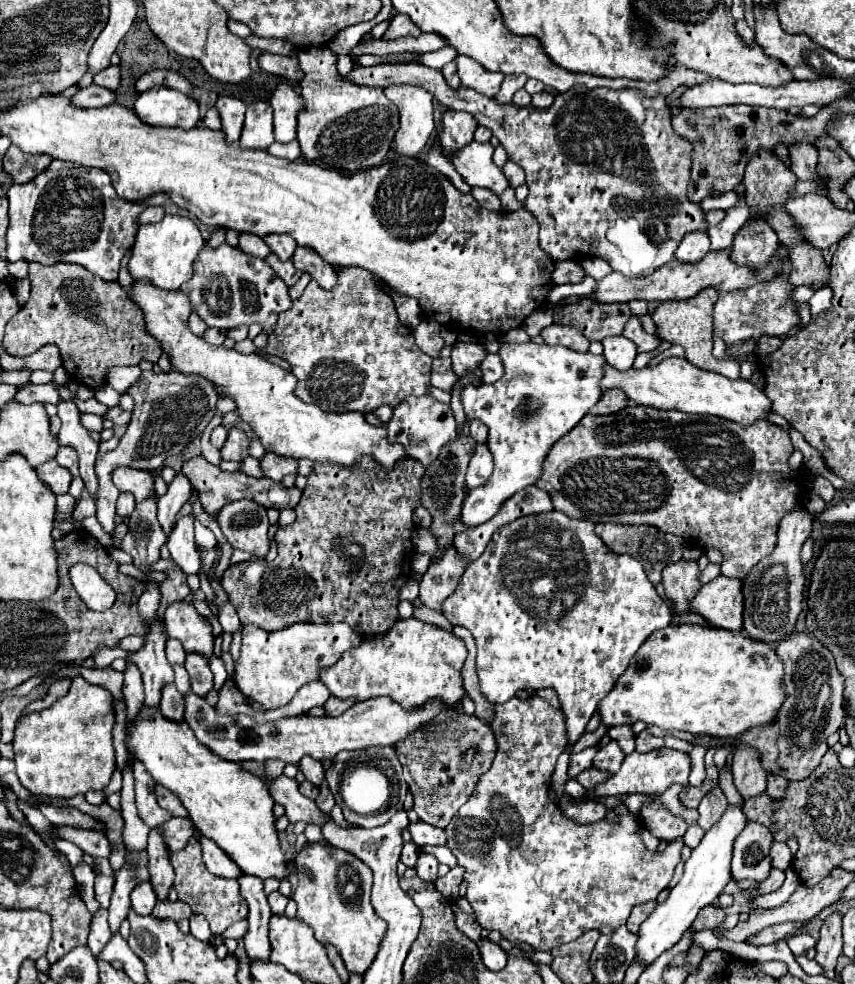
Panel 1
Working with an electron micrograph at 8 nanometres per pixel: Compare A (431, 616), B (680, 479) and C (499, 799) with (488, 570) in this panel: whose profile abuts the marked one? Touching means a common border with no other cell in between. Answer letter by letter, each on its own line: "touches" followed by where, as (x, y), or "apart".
A: touches (446, 618)
B: touches (574, 517)
C: touches (565, 725)

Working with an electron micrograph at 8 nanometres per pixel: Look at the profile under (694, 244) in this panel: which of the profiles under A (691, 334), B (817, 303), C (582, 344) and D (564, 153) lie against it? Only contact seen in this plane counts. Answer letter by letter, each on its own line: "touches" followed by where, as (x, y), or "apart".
A: apart
B: apart
C: apart
D: touches (683, 237)

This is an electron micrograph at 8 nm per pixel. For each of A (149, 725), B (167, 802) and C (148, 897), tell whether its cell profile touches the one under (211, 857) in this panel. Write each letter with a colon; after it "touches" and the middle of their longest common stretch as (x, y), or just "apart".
A: touches (223, 850)
B: apart
C: apart

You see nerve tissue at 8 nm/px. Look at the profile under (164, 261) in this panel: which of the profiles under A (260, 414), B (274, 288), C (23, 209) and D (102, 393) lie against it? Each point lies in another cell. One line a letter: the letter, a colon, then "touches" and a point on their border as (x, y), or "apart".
A: touches (156, 286)
B: touches (192, 264)
C: touches (135, 236)
D: apart

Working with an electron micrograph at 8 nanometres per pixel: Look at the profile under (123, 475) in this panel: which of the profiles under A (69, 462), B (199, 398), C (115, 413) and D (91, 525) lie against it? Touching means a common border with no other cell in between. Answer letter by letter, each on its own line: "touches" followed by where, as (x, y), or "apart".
A: apart
B: touches (127, 466)
C: apart
D: apart

